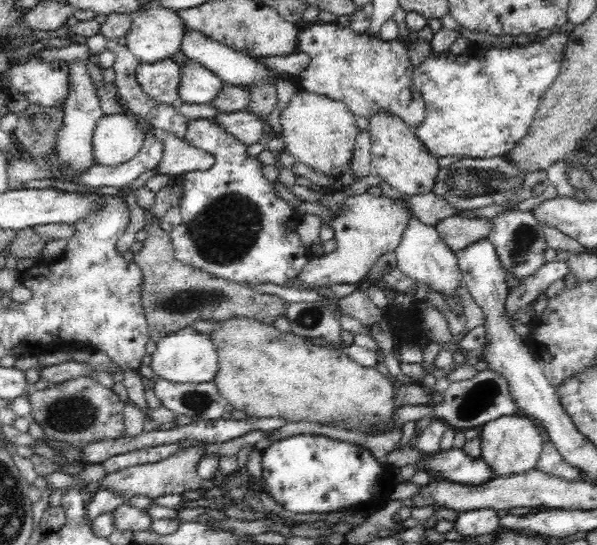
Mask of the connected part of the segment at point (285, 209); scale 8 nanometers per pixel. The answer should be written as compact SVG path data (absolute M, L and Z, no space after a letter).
M211 118L189 120L186 124L186 133L183 139L189 146L207 151L214 157L214 163L211 165L211 168L208 168L206 171L191 171L182 174L182 195L178 204L182 215L182 224L173 227L170 232L171 243L173 243L173 252L174 256L177 257L177 260L184 265L198 268L207 274L243 284L265 284L265 282L267 282L283 286L286 285L287 282L293 281L301 270L304 269L304 266L309 262L309 259L313 257L313 254L311 250L301 242L301 237L297 232L296 228L297 224L299 224L299 214L296 212L296 209L293 208L293 205L277 195L277 192L275 192L274 189L274 183L263 175L263 163L259 161L257 156L249 154L247 145L240 143L233 134L229 134L221 125L217 125L217 121L213 121Z

